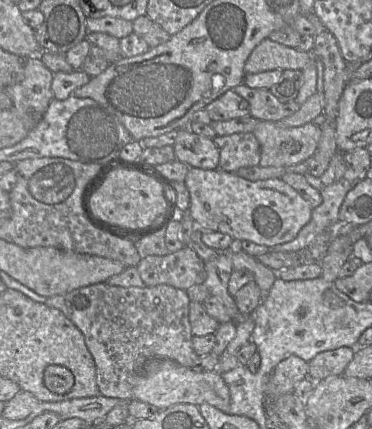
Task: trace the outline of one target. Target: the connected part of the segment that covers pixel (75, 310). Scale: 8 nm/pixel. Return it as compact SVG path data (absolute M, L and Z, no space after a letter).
M97 283L48 297L46 305L60 310L83 333L86 346L96 366L96 382L100 394L123 400L133 398L134 378L151 359L170 359L182 366L193 368L199 356L193 349L189 321L189 299L185 290L169 285L153 287L120 287Z

